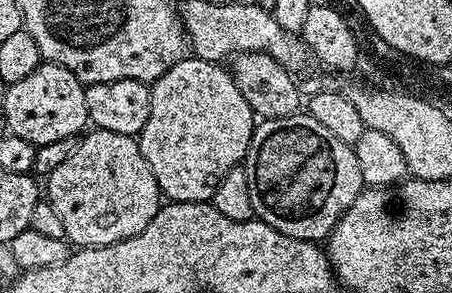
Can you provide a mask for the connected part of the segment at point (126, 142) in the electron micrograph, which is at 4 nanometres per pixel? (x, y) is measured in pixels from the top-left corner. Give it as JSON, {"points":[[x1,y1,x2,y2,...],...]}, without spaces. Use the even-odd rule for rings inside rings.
{"points":[[102,128,86,131,78,139,76,150,49,173,47,183,49,185,43,188,44,195,63,221,65,240,77,248,102,248,123,242,142,232,163,207,161,187,155,182,155,174,151,174,151,166,147,166,147,158,143,158,138,137,111,134,111,130]]}

